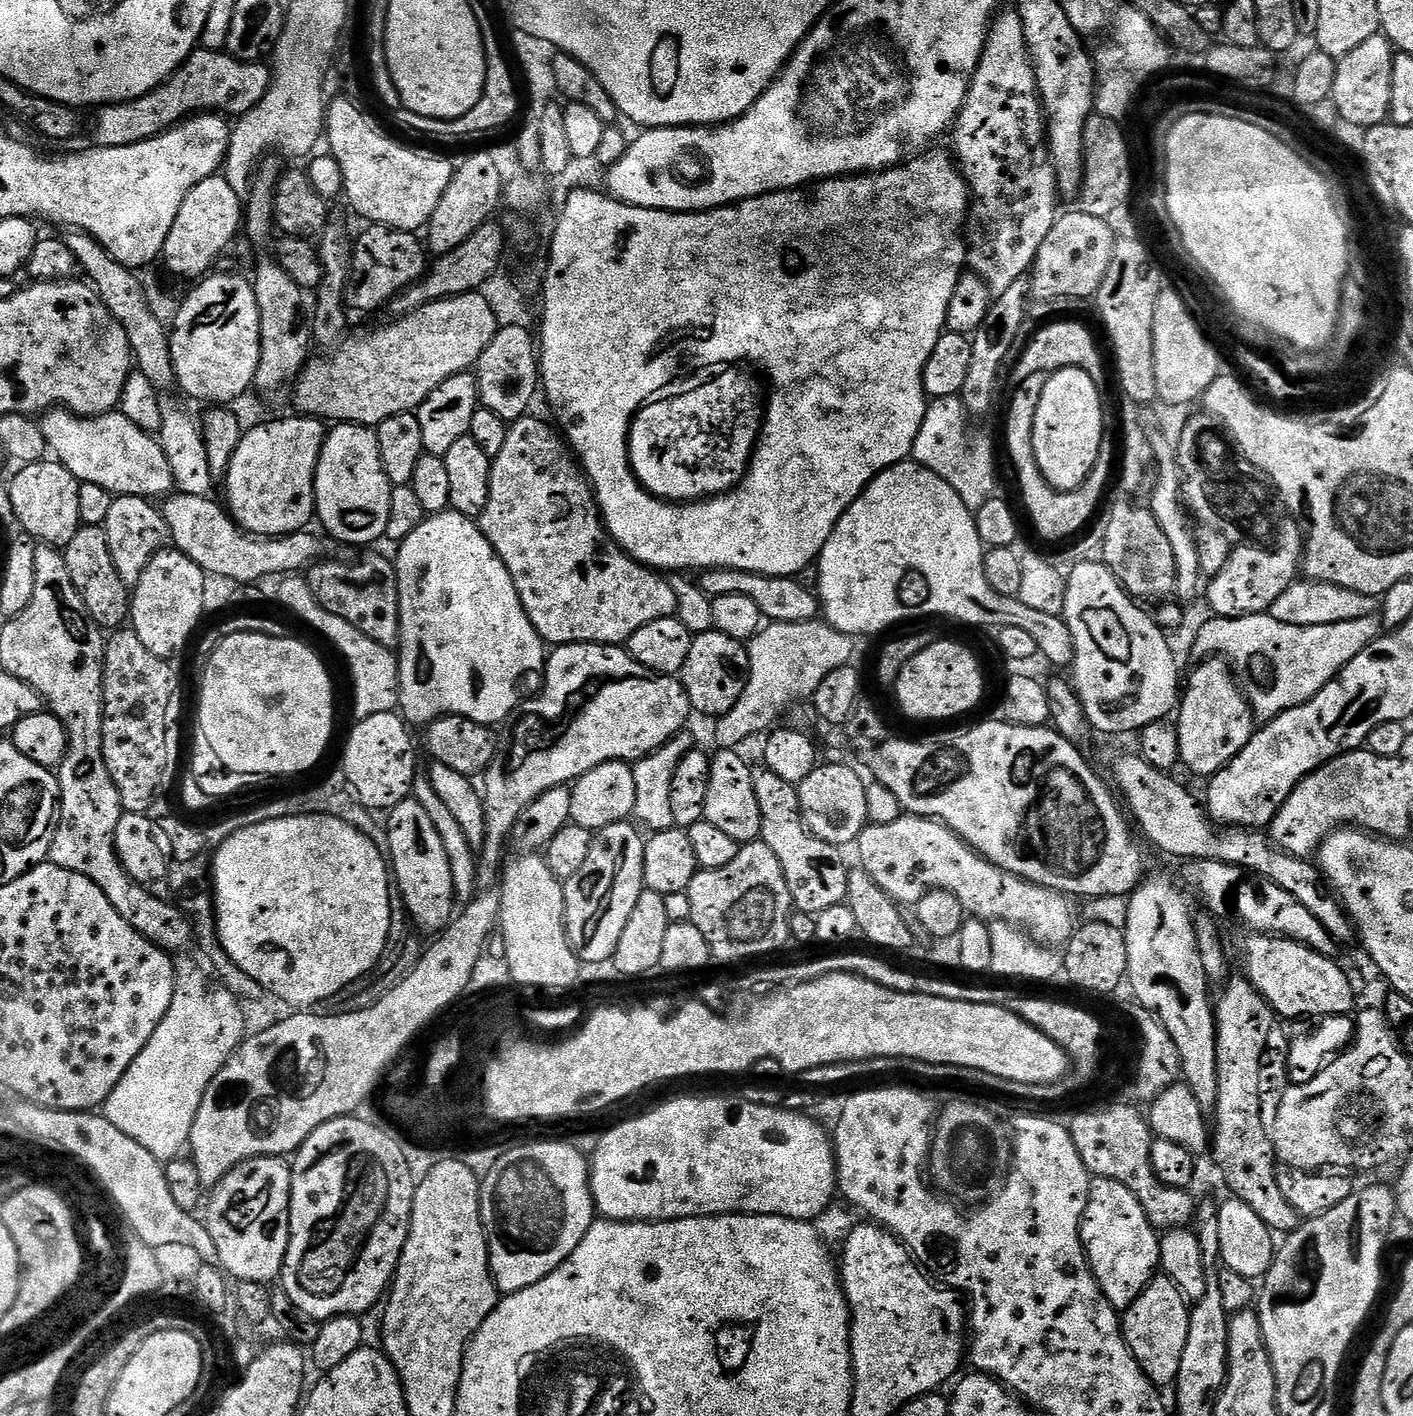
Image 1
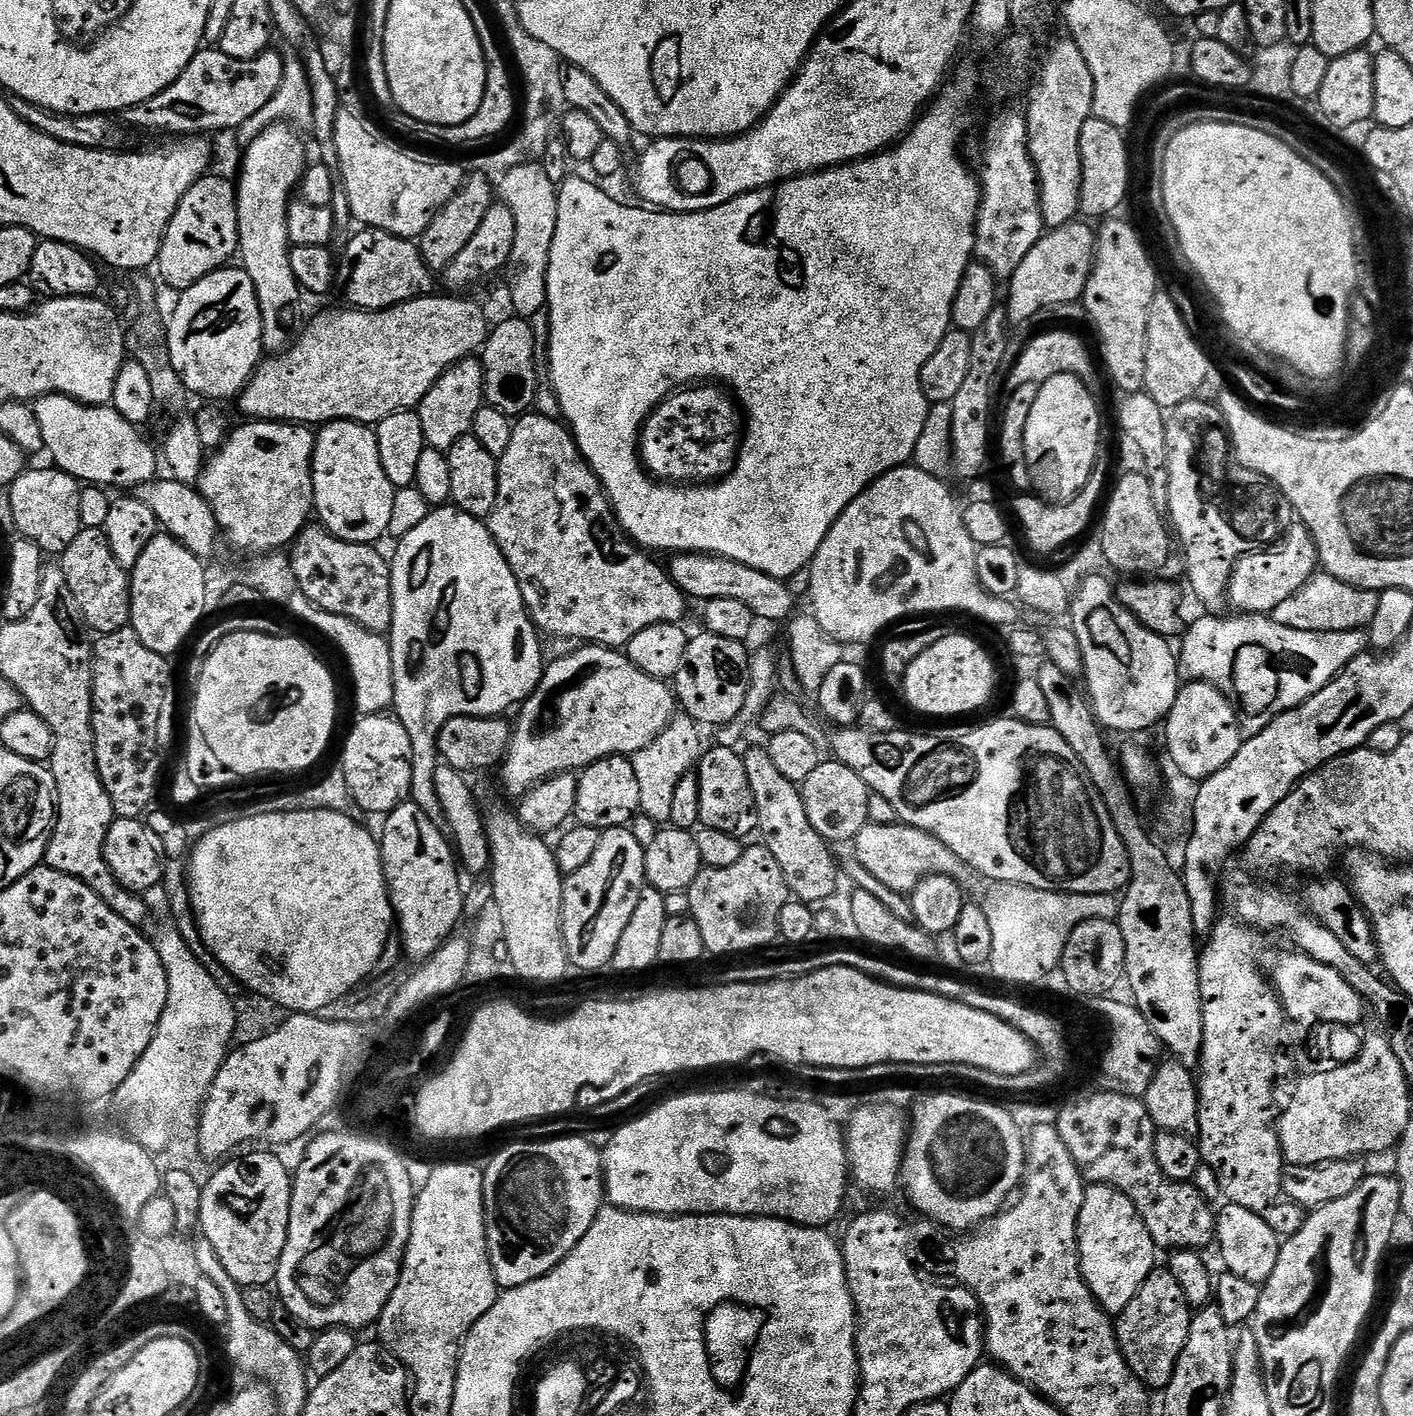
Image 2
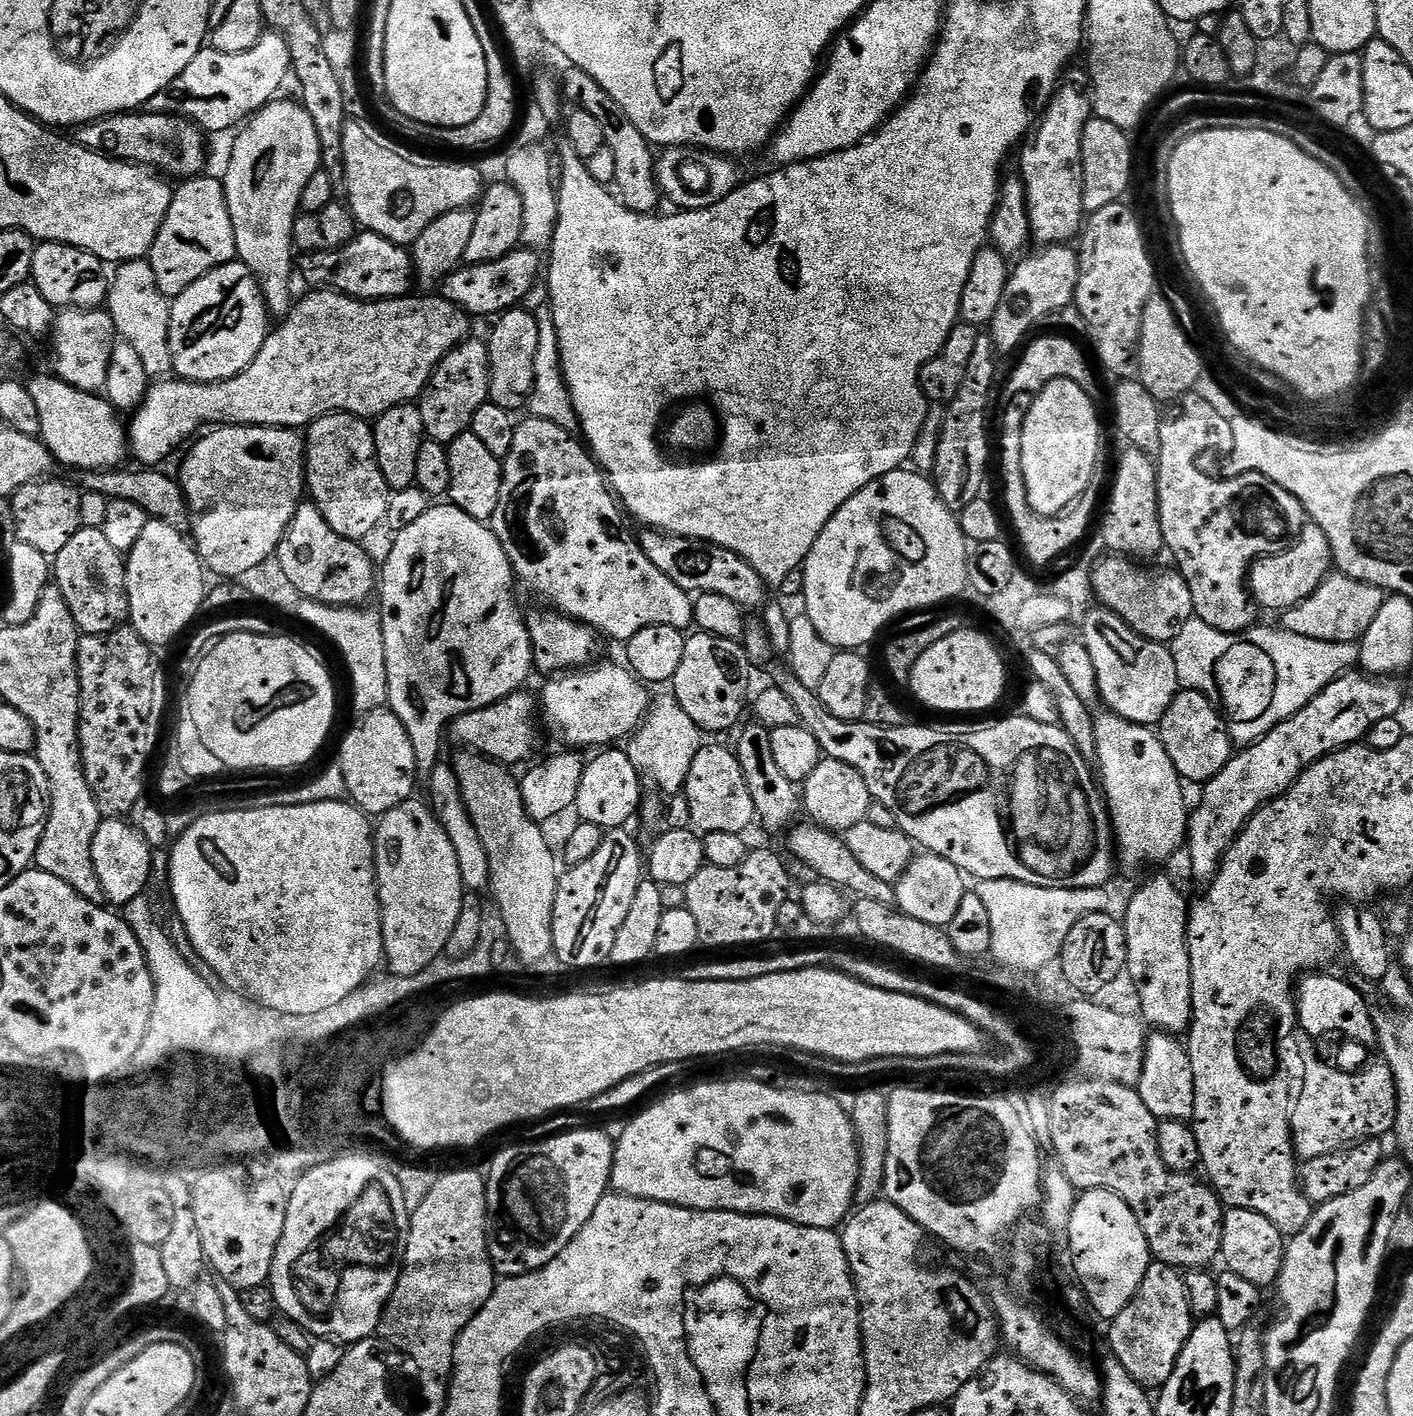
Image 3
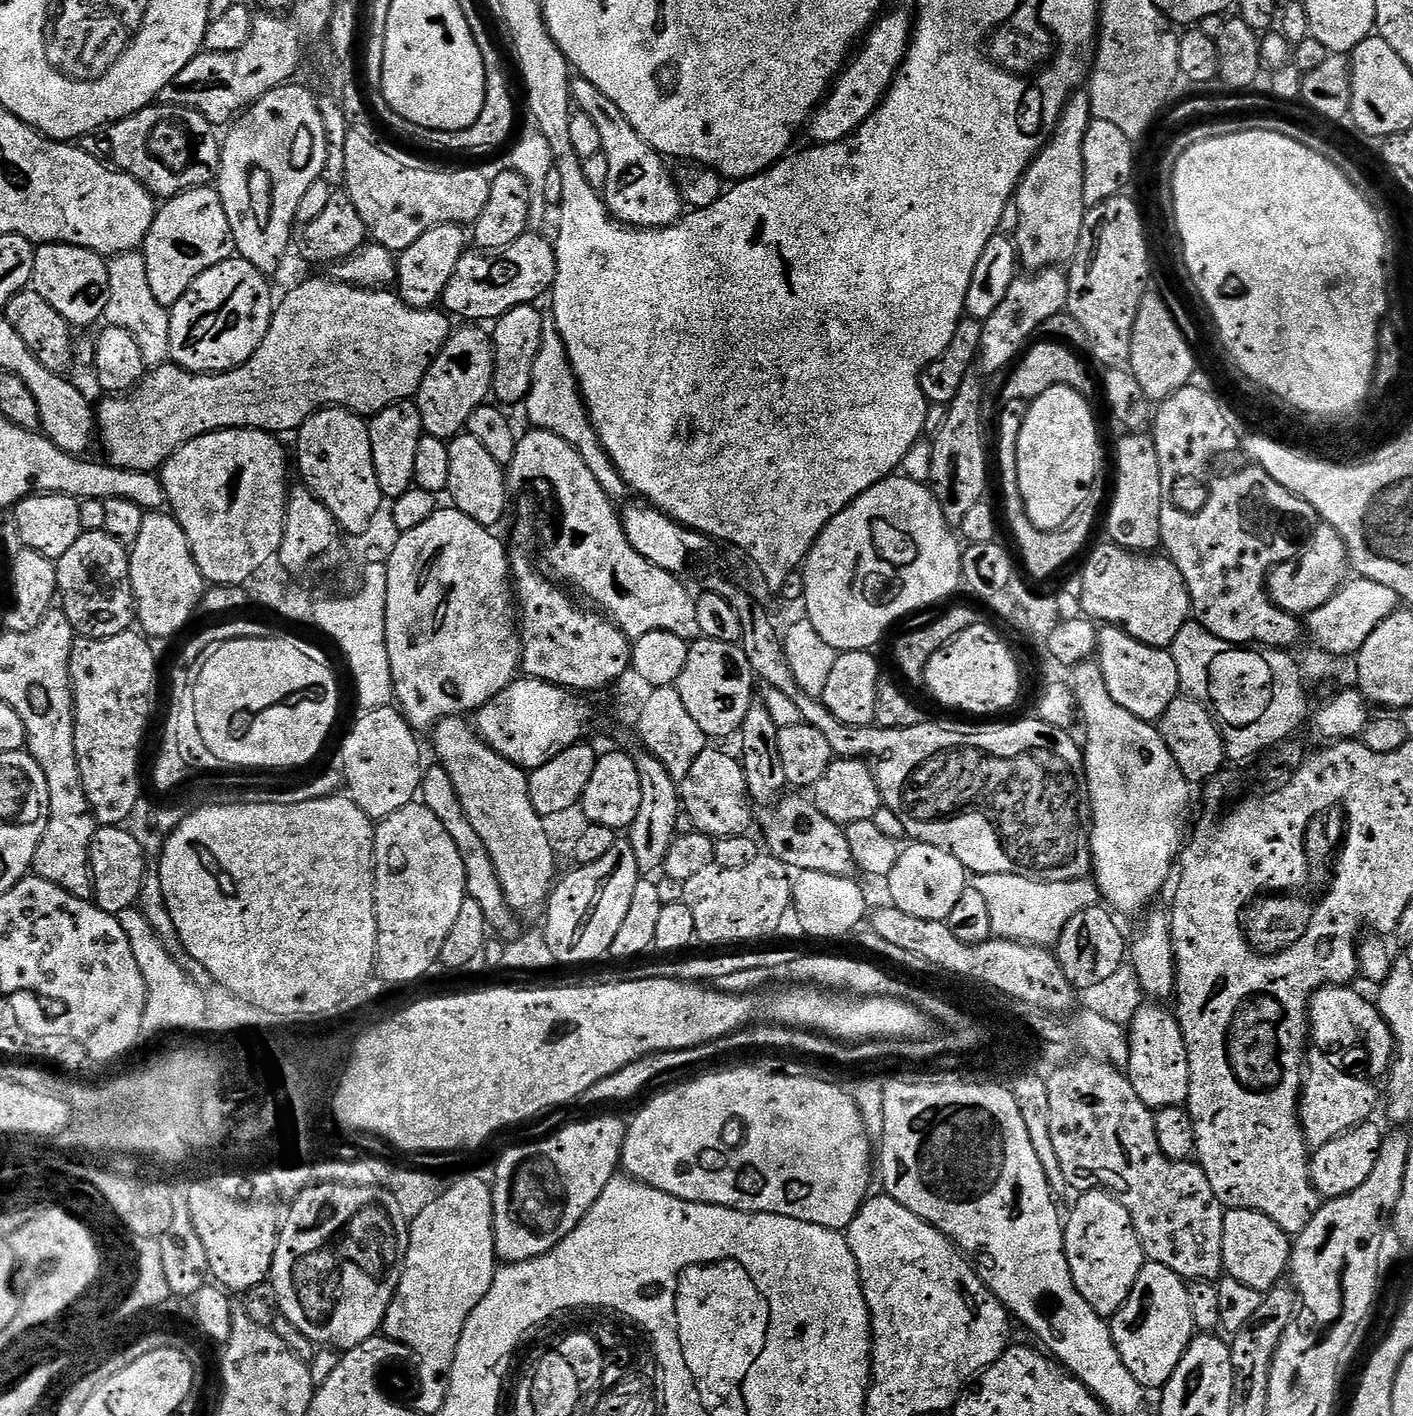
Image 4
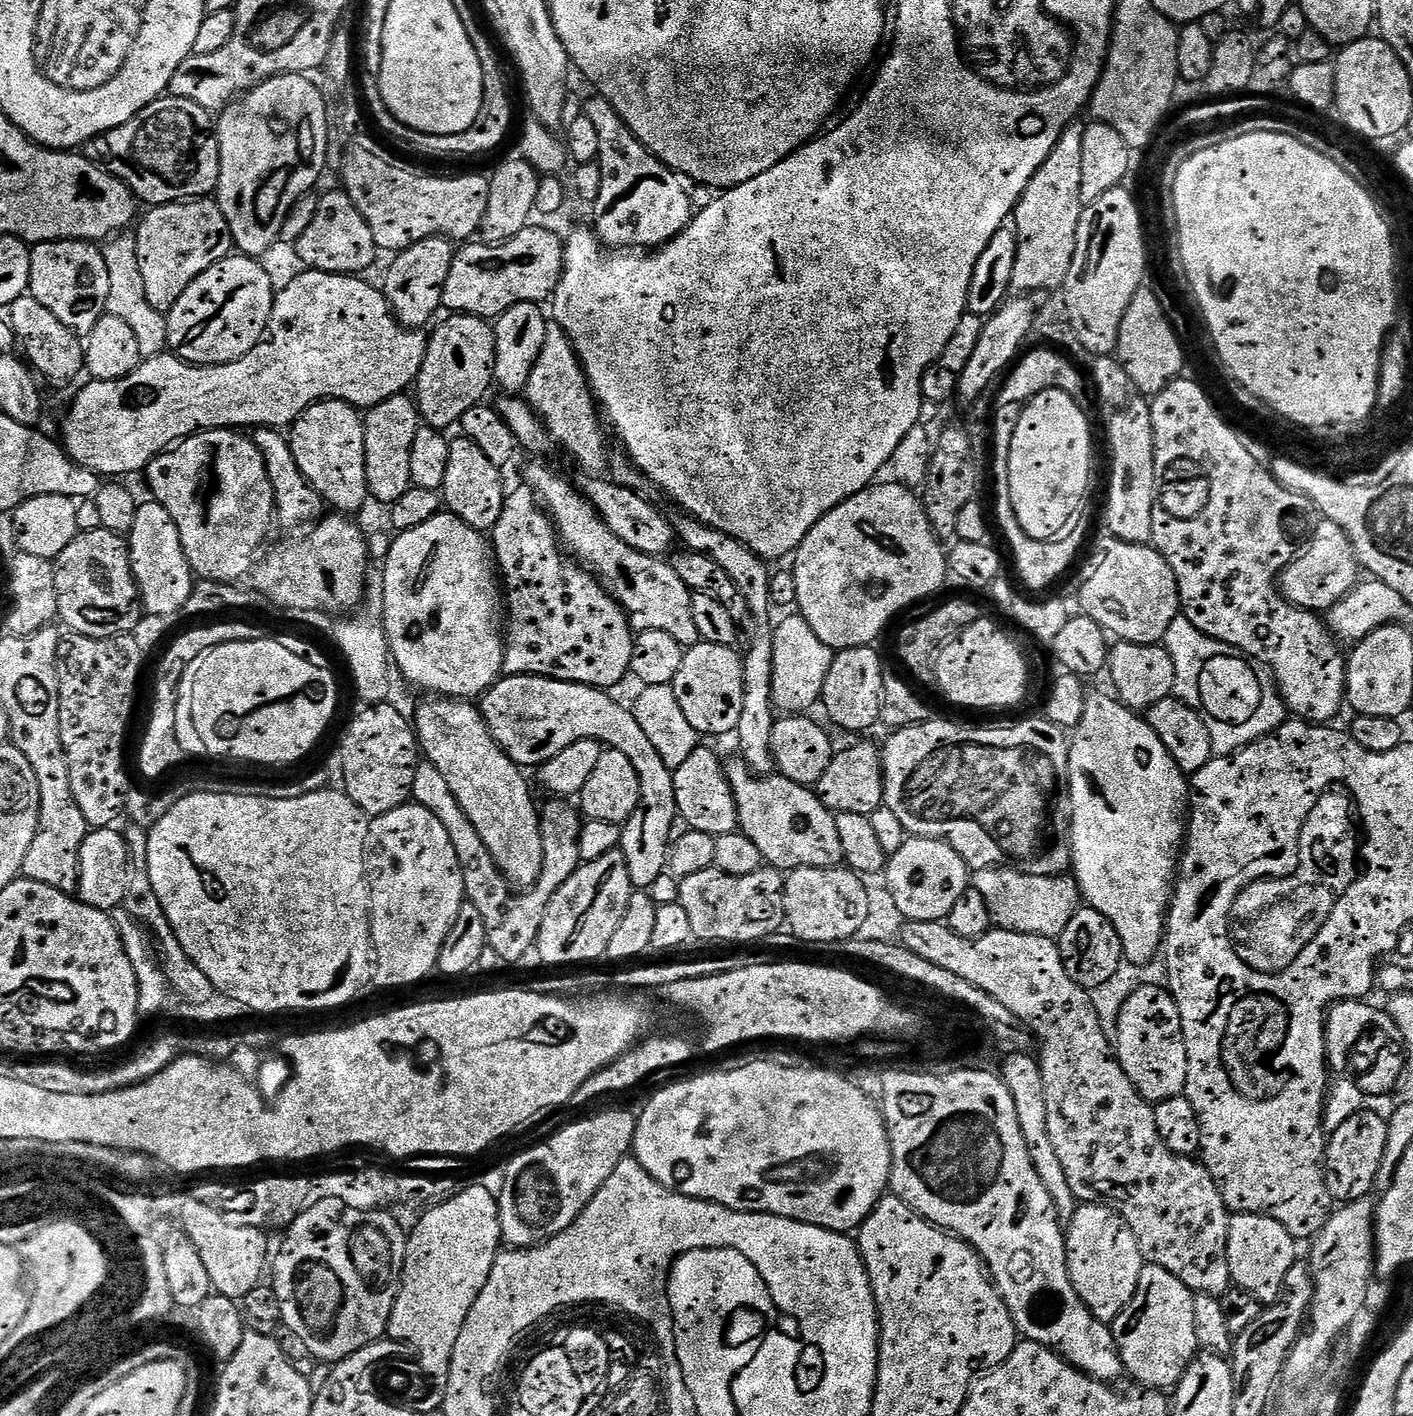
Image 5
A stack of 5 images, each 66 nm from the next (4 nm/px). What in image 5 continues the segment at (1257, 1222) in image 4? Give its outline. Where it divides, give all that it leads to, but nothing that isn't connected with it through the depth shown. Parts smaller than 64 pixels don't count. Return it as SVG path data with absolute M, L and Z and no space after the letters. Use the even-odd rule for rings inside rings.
M1249 1212L1233 1215L1228 1221L1228 1261L1233 1285L1241 1292L1250 1293L1261 1305L1275 1304L1284 1289L1286 1273L1298 1262L1296 1247L1296 1237L1288 1233L1282 1222Z

